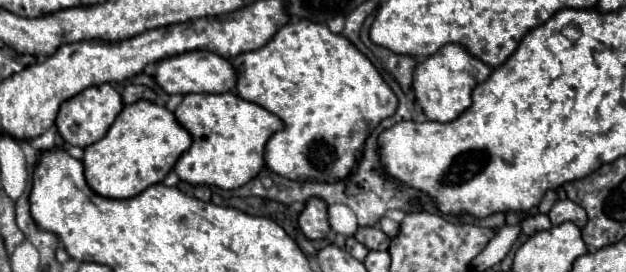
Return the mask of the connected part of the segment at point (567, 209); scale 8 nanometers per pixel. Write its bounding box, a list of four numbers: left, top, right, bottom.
[548,199,586,227]

